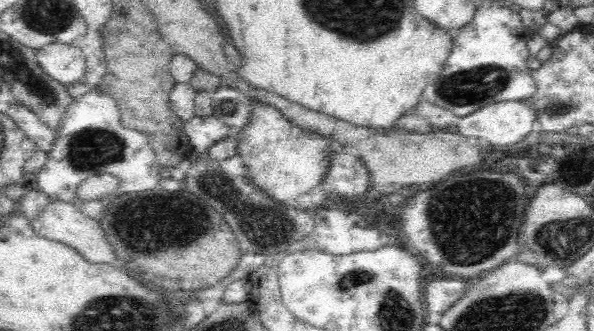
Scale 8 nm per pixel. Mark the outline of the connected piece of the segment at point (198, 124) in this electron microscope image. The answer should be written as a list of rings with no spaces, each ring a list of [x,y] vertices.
[[[194,114],[185,122],[183,135],[188,138],[198,154],[204,154],[211,144],[229,135],[229,128],[213,114],[206,116]]]

